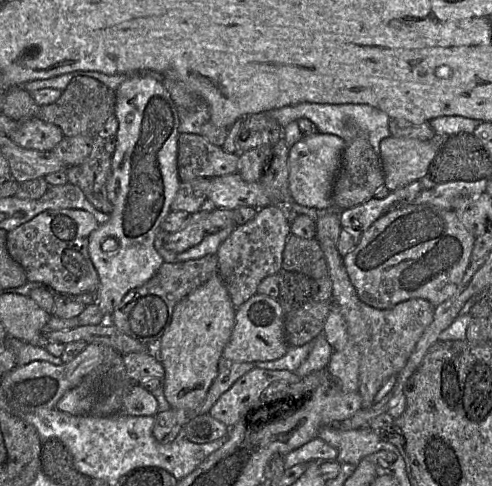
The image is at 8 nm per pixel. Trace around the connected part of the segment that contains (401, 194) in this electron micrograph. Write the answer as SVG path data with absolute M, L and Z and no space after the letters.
M414 181L403 188L390 191L382 199L372 197L357 206L343 209L339 212L340 223L343 228L365 231L386 212L402 206L402 203L417 195L422 189L420 182Z

